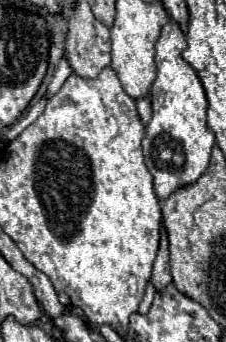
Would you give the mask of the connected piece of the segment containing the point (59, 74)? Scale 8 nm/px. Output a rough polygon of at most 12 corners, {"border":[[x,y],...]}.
{"border":[[67,57],[61,59],[47,89],[47,99],[59,91],[73,69]]}

